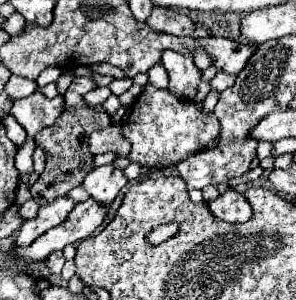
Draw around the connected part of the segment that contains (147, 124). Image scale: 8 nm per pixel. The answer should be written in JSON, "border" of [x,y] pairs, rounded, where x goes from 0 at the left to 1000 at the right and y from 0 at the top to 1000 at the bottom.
{"border":[[[493,283],[453,337],[432,403],[412,417],[412,450],[439,470],[439,537],[466,537],[493,557],[574,557],[622,537],[635,517],[682,503],[743,443],[743,410],[723,383],[676,377],[662,350],[628,330],[595,330],[568,297],[527,297]]]}

